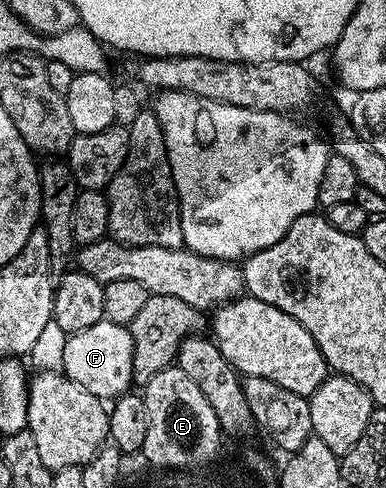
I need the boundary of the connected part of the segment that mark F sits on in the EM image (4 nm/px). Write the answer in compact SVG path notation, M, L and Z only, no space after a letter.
M107 320L82 328L82 332L67 335L62 357L62 372L70 380L82 384L86 392L101 400L115 400L129 393L133 385L134 340L129 327L119 326Z

